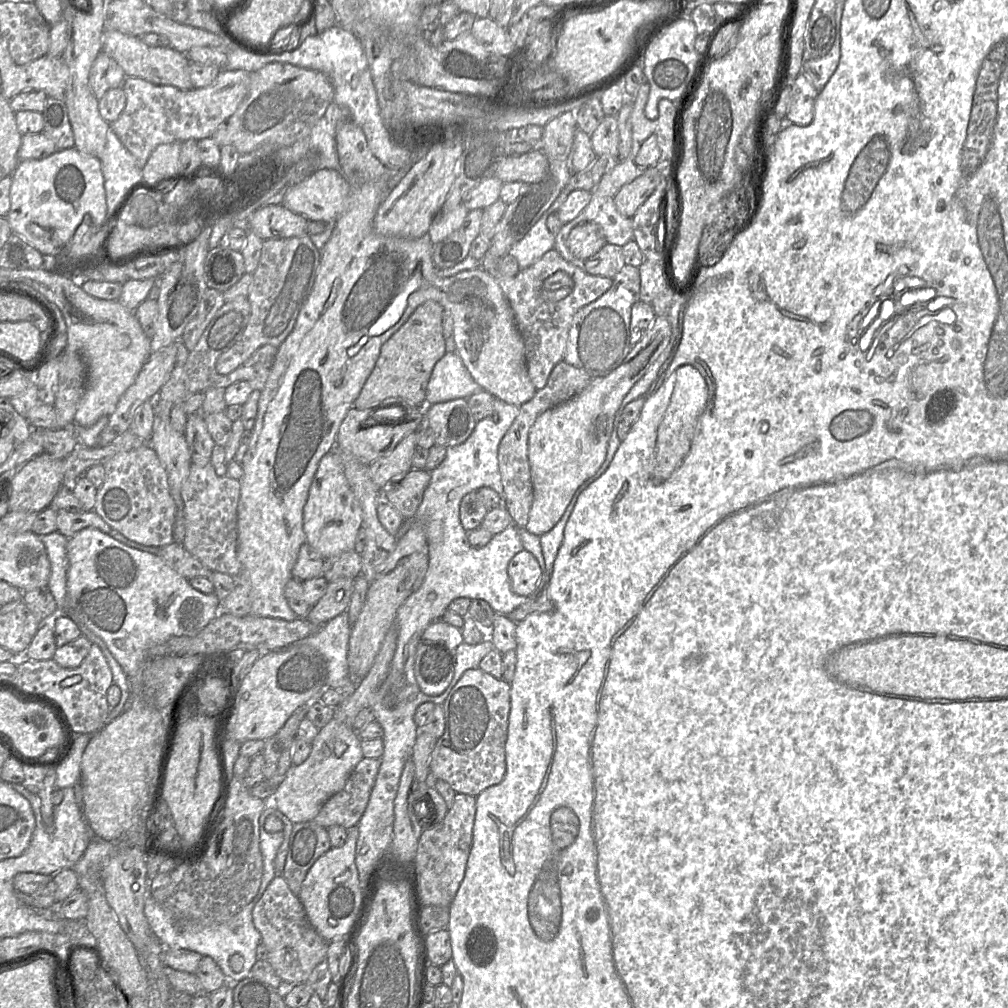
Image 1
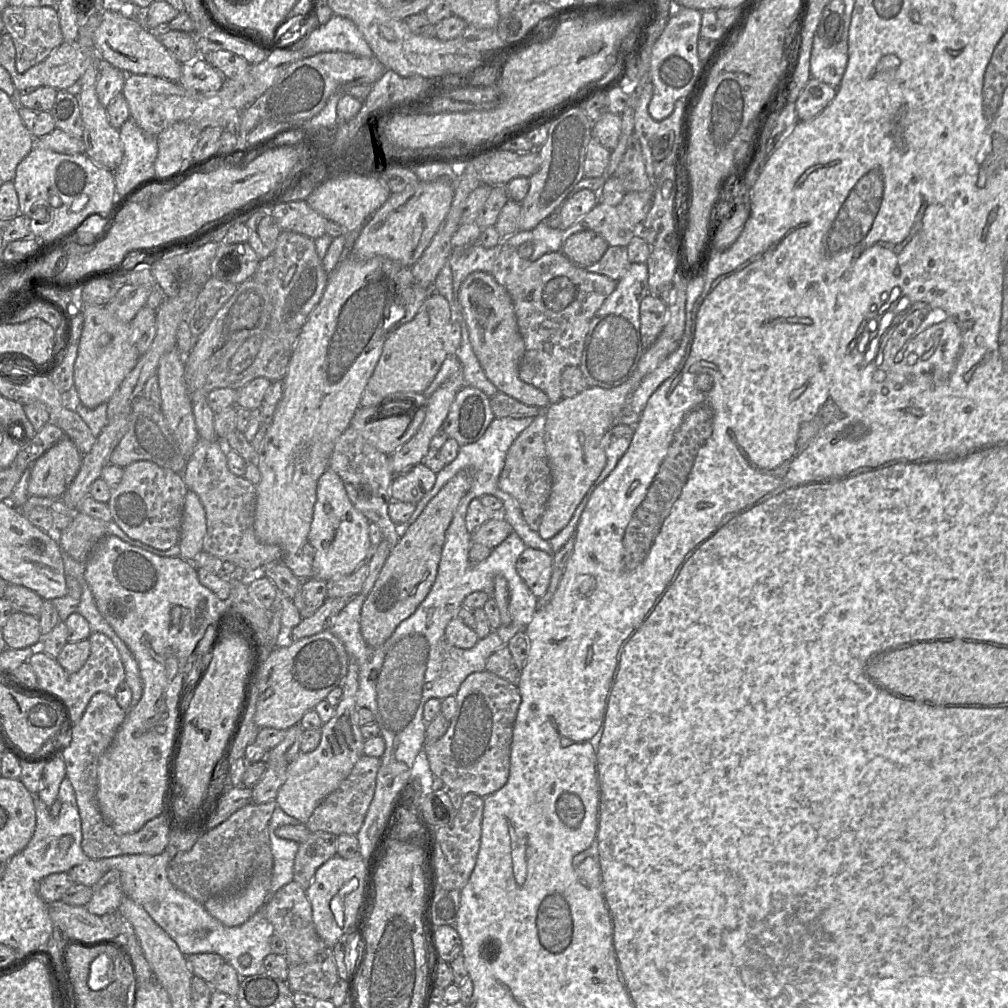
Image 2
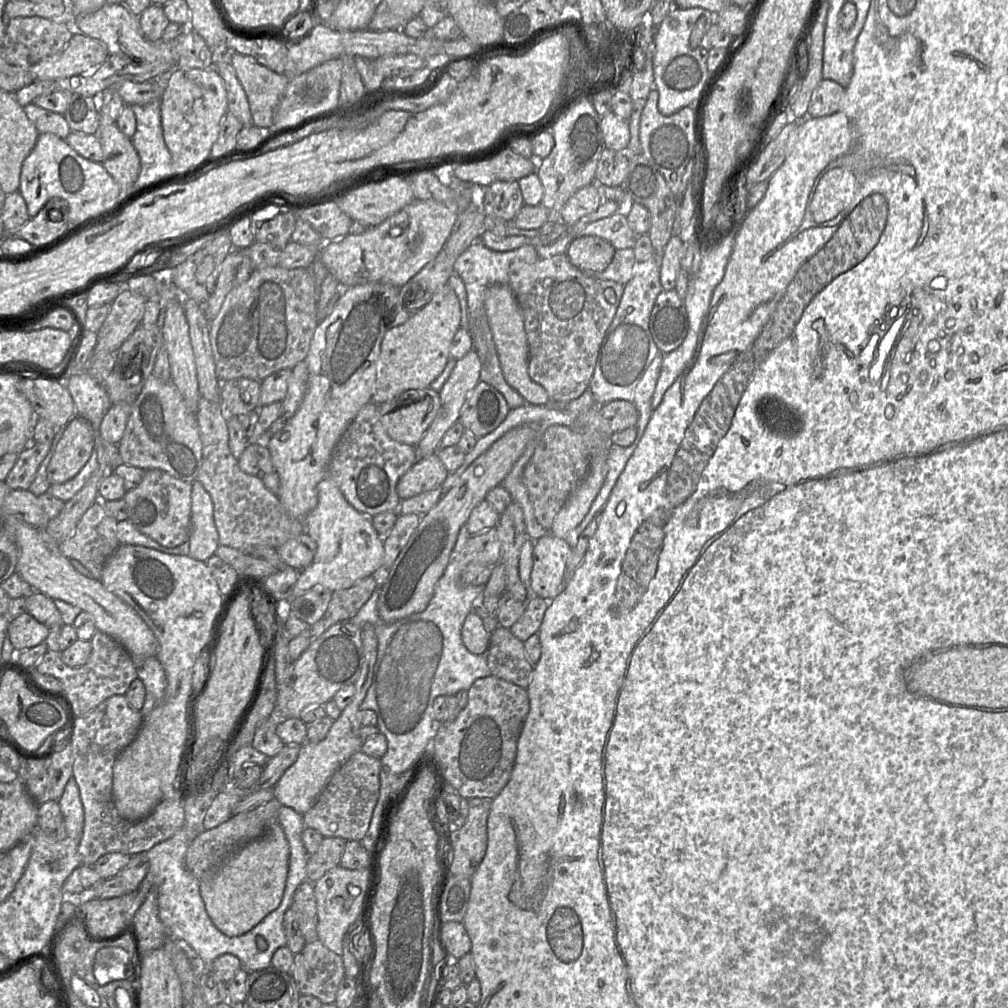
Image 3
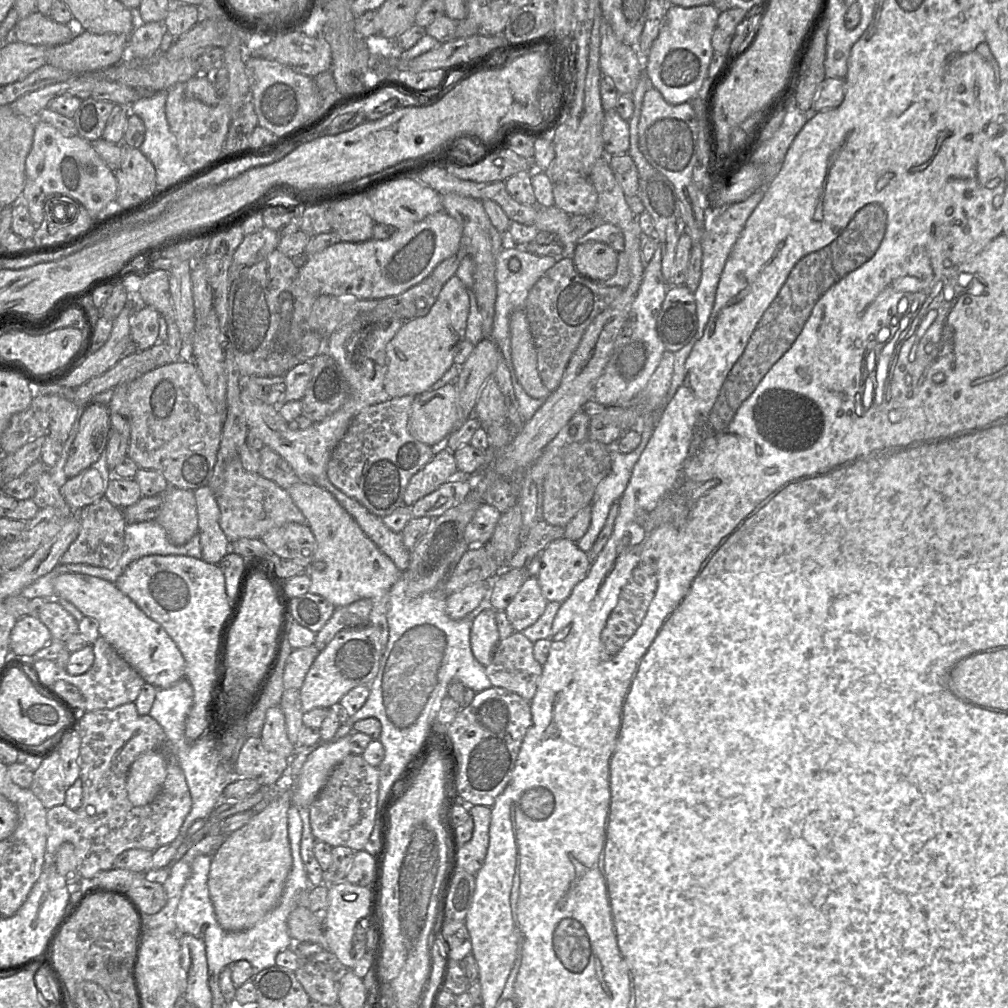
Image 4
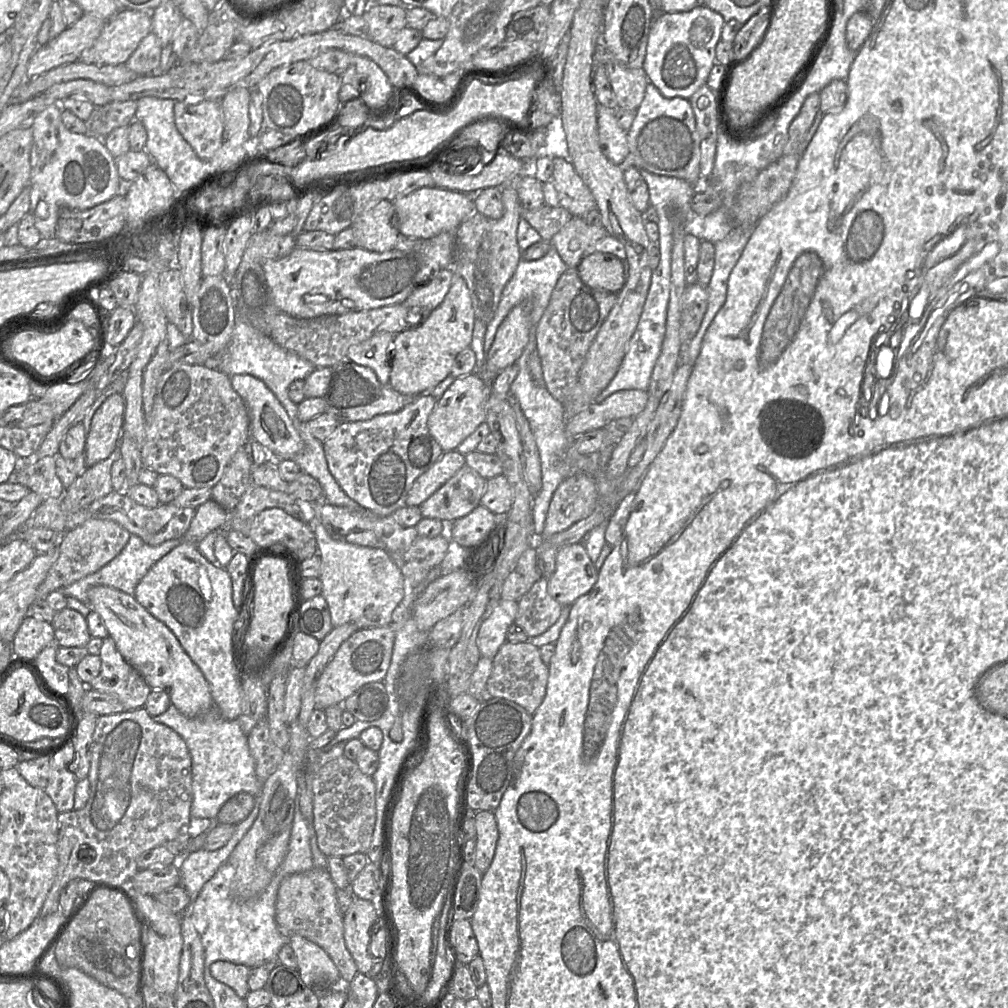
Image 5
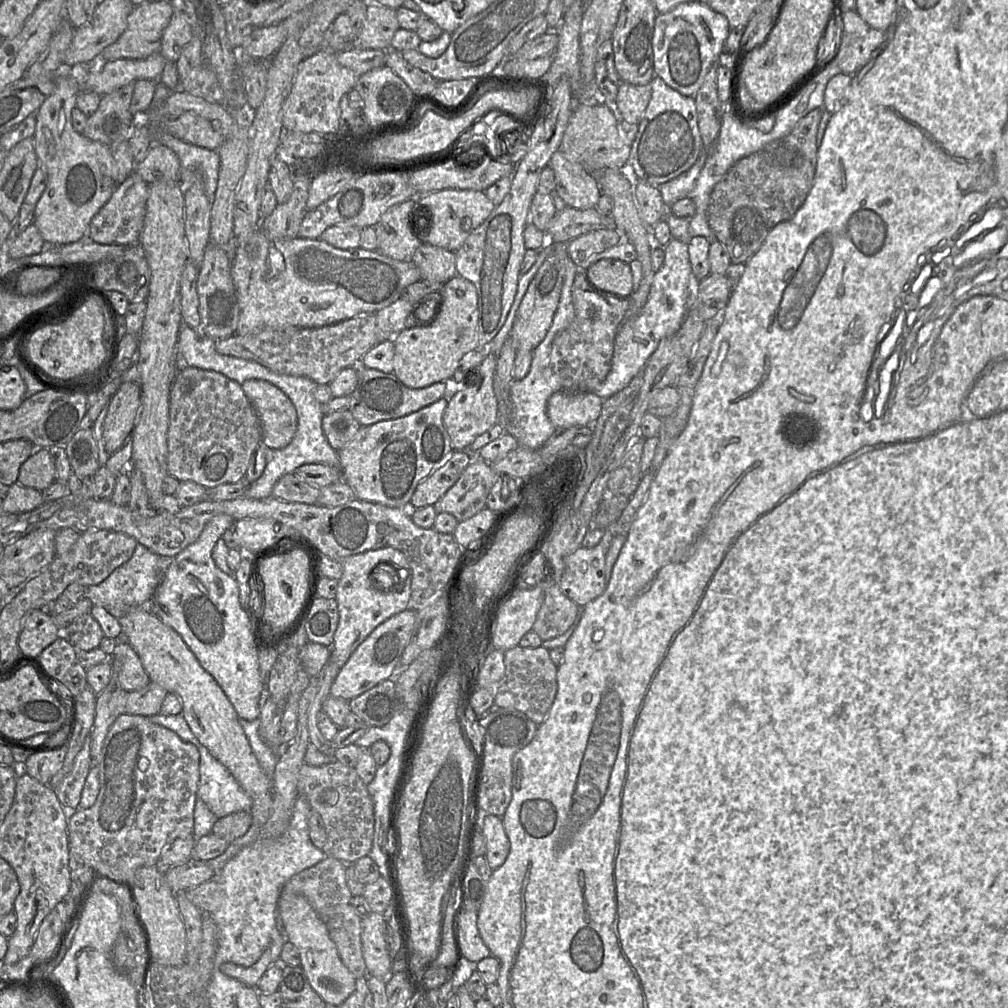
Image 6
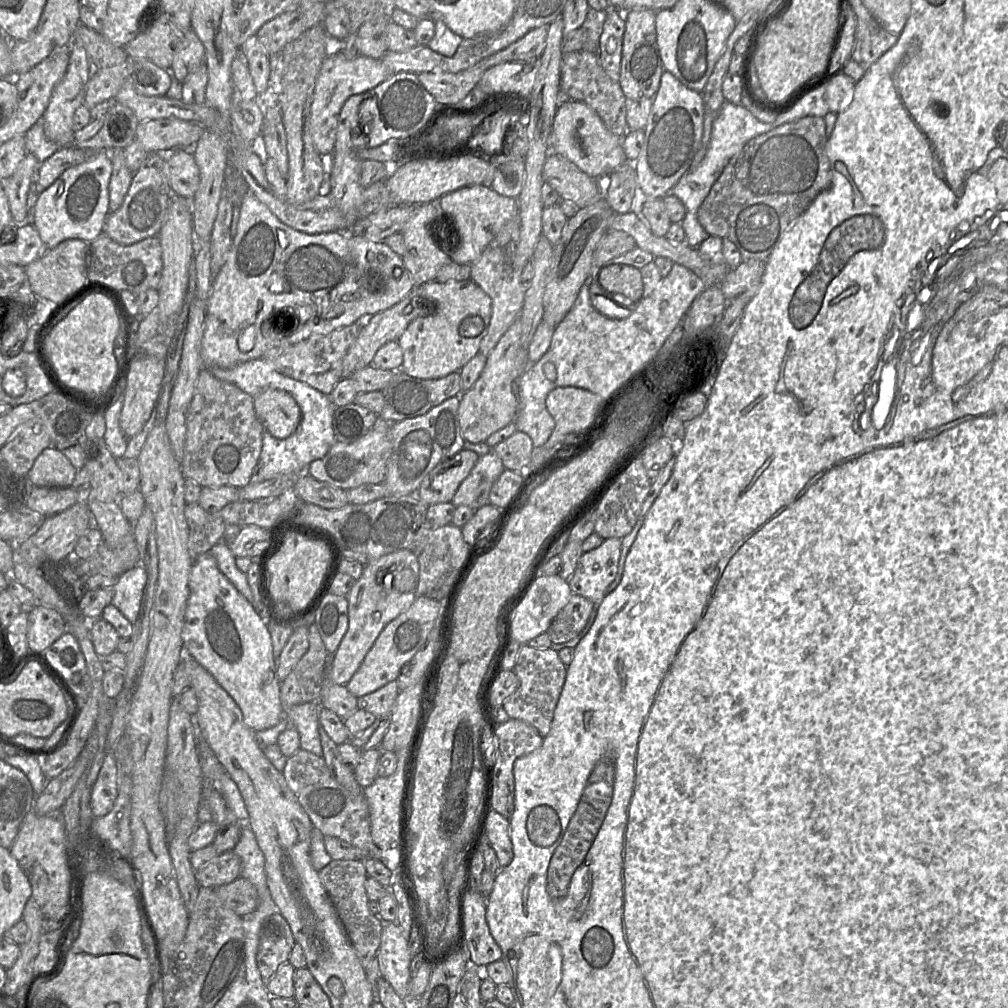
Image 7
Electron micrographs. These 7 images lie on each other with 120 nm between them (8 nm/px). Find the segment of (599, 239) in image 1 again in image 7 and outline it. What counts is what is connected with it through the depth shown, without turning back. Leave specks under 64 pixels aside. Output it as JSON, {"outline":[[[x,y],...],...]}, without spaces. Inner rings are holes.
{"outline":[[[611,264],[604,266],[597,274],[597,281],[600,285],[614,295],[621,295],[622,298],[629,300],[631,305],[637,304],[643,298],[644,286],[639,269],[624,264]]]}

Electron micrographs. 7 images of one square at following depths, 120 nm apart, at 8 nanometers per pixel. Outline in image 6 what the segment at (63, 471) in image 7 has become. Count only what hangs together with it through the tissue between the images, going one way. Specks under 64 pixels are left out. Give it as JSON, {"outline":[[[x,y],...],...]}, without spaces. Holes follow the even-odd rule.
{"outline":[[[36,448],[21,465],[17,483],[42,491],[56,480],[55,460],[46,448]]]}

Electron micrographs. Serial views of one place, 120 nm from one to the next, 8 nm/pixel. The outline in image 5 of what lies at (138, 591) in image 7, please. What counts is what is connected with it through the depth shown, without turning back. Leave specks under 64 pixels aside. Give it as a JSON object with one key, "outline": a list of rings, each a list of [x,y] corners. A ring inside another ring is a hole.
{"outline":[[[130,534],[130,538],[126,546],[122,551],[108,564],[102,567],[97,572],[90,574],[83,579],[63,588],[63,593],[68,596],[73,596],[85,604],[88,604],[88,590],[97,585],[105,585],[122,592],[125,592],[131,596],[134,596],[135,588],[141,579],[147,574],[150,568],[158,562],[162,557],[168,554],[175,547],[183,543],[182,538],[171,539],[163,542],[157,546],[151,546],[143,541],[139,536]]]}

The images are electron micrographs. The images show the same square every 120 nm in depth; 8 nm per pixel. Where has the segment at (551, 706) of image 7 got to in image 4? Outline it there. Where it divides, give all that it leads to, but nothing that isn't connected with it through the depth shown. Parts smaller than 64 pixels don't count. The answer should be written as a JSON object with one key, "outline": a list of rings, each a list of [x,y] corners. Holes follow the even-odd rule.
{"outline":[[[514,632],[499,641],[491,663],[485,667],[485,673],[492,687],[507,689],[527,701],[533,699],[542,674],[542,665],[534,658],[533,644],[521,632]]]}

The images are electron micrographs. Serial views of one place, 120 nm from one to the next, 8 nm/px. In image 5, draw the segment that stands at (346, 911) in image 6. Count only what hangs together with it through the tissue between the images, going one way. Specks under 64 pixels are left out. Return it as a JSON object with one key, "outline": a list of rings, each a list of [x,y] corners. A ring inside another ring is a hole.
{"outline":[[[313,867],[286,876],[277,893],[275,921],[279,933],[286,940],[297,934],[319,945],[338,968],[343,981],[349,983],[358,969],[345,944],[343,913],[337,900],[337,889],[327,868]]]}

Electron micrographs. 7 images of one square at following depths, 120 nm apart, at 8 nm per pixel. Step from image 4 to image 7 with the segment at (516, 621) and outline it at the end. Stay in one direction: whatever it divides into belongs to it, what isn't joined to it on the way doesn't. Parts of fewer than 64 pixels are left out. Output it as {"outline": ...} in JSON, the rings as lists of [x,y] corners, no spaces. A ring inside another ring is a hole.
{"outline":[[[572,594],[546,631],[551,642],[561,644],[575,638],[587,624],[595,607],[589,599]]]}

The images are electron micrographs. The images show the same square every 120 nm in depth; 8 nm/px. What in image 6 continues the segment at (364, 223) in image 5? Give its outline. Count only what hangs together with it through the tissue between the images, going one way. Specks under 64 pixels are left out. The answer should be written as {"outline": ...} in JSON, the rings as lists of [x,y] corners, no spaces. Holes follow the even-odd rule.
{"outline":[[[416,198],[391,206],[373,226],[377,236],[377,250],[399,261],[412,261],[422,241],[412,230],[410,217],[419,204]]]}

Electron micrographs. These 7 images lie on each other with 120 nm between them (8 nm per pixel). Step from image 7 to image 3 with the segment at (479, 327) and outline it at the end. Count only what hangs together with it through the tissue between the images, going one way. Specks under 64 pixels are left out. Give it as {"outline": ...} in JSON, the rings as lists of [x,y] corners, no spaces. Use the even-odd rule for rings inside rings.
{"outline":[[[443,285],[422,308],[403,324],[389,329],[381,343],[372,403],[390,402],[411,389],[428,388],[441,374],[450,358],[450,345],[461,322],[460,302],[448,285]]]}

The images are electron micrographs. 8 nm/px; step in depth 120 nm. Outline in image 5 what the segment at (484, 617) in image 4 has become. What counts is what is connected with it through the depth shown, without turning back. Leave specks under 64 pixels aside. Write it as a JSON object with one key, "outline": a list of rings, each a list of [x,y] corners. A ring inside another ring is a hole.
{"outline":[[[503,599],[492,608],[477,634],[477,645],[482,657],[493,659],[507,641],[507,630],[514,623],[517,610],[517,601]]]}

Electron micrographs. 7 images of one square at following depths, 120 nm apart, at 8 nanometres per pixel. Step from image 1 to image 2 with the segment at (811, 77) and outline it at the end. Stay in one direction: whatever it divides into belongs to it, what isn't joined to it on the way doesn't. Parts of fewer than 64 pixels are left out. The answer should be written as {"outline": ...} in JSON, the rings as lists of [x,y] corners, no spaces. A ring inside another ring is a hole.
{"outline":[[[843,30],[841,40],[836,44],[825,44],[815,34],[810,57],[811,77],[837,89],[848,63],[848,34]]]}

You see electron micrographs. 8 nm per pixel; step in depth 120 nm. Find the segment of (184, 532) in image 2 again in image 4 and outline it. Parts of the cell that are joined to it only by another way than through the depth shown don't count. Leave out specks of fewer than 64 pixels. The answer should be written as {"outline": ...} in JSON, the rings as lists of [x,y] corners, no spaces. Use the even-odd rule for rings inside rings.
{"outline":[[[208,486],[194,490],[198,515],[201,559],[218,564],[230,551],[230,542],[220,527],[220,509]]]}

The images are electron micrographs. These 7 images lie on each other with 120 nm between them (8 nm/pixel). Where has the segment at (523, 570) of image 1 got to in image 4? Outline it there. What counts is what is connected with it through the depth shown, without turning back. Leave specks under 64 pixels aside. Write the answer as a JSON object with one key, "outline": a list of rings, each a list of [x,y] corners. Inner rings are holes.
{"outline":[[[560,538],[550,542],[539,554],[537,581],[548,602],[561,604],[589,571],[591,562],[577,542]]]}

